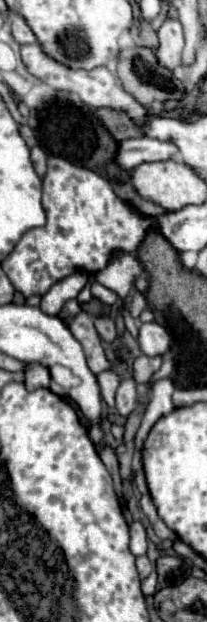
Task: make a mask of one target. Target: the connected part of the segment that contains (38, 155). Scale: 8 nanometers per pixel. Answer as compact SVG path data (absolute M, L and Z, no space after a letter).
M32 147L30 151L32 151L32 163L34 163L34 169L36 169L38 177L40 177L40 179L44 179L48 157L46 157L46 153L44 153L40 147Z

